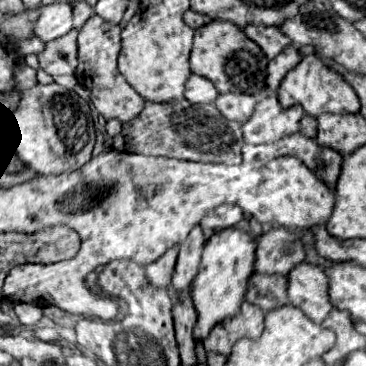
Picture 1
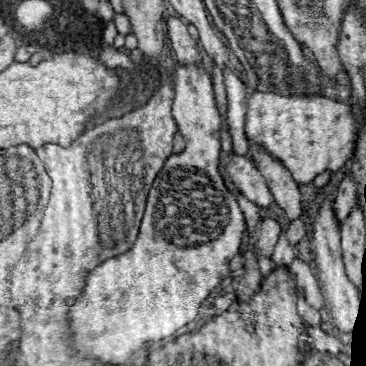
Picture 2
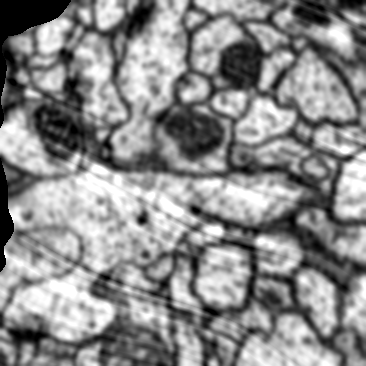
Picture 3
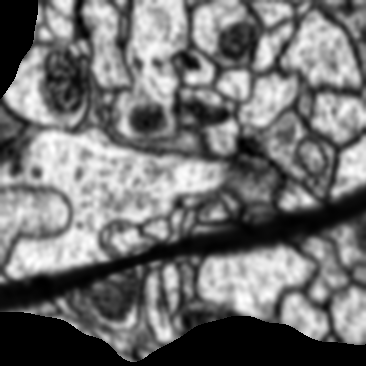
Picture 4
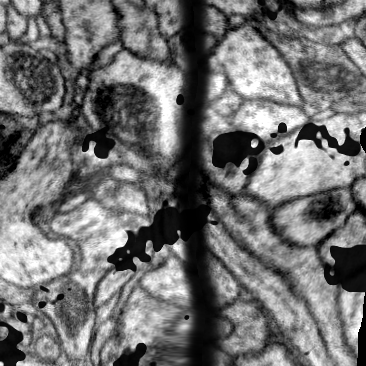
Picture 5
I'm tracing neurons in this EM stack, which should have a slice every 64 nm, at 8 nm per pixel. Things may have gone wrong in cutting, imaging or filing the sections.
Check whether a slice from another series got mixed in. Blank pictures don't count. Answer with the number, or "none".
2

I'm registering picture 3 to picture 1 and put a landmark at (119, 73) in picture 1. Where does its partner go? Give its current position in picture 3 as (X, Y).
(112, 85)

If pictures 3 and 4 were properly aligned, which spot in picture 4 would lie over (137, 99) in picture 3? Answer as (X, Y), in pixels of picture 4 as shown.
(141, 68)

